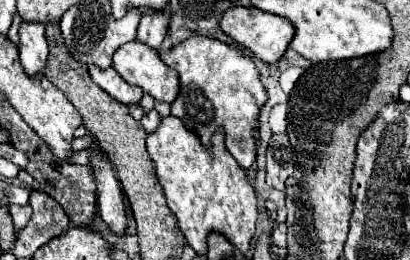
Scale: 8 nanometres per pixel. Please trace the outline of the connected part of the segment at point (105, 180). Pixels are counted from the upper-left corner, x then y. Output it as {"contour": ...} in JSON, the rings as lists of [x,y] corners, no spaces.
{"contour":[[[99,156],[91,158],[91,166],[93,166],[95,178],[97,178],[99,214],[115,236],[123,236],[125,228],[127,228],[127,220],[125,220],[125,208],[123,208],[123,194],[119,190],[115,170],[111,168],[111,164],[107,160],[103,160]]]}

